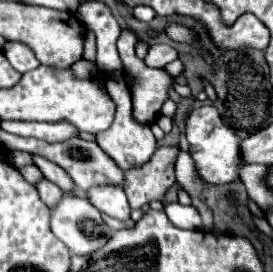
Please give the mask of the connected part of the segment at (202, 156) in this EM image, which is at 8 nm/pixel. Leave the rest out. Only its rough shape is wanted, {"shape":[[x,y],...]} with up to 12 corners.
{"shape":[[214,106],[194,108],[186,138],[208,184],[238,180],[242,140]]}

